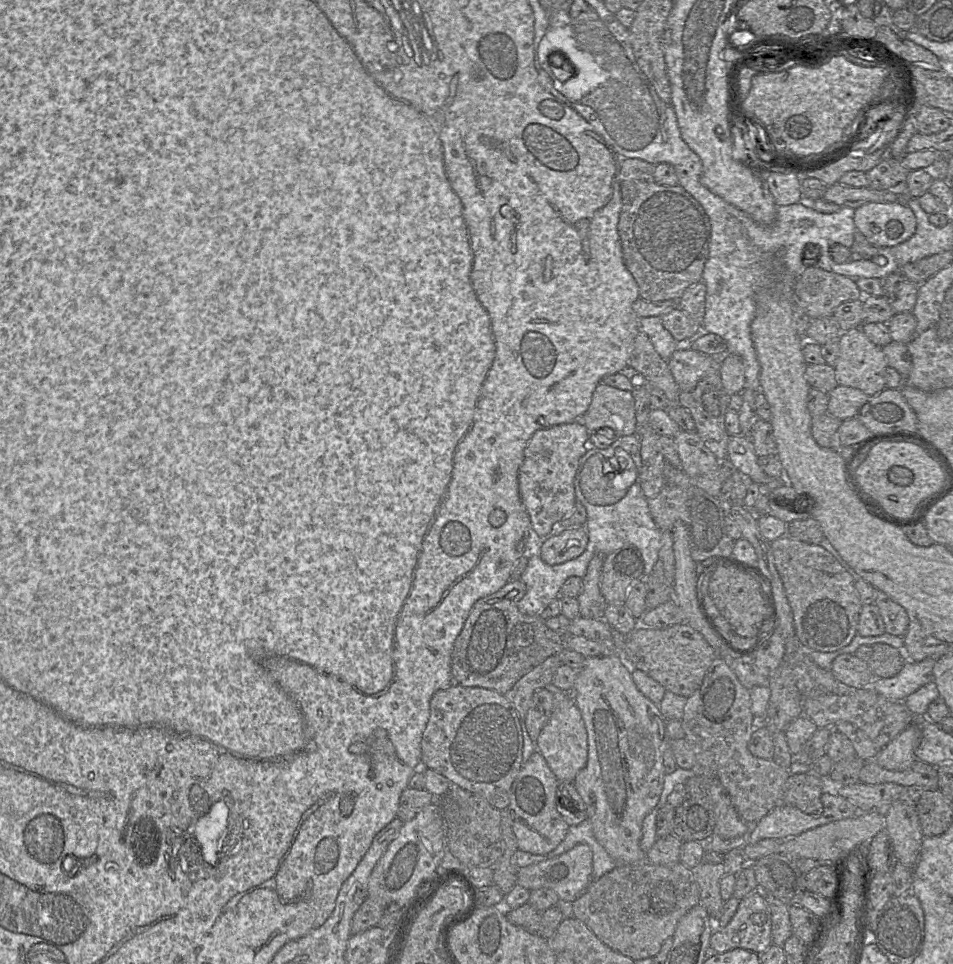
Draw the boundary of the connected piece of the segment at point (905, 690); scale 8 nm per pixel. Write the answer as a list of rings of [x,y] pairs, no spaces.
[[[907,660],[899,674],[892,678],[874,678],[870,687],[890,700],[904,701],[920,687],[934,682],[933,668],[936,660]]]

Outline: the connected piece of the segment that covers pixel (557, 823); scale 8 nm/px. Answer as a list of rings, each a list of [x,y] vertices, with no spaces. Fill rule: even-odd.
[[[535,750],[524,763],[515,778],[510,791],[510,803],[506,809],[510,817],[511,827],[517,840],[519,850],[534,855],[544,855],[554,850],[565,838],[569,825],[562,817],[556,806],[556,793],[559,781],[550,770],[542,754]]]

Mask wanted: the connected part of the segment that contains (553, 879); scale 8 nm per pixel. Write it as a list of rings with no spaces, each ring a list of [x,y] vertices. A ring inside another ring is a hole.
[[[578,844],[555,858],[547,859],[518,869],[517,885],[530,891],[552,889],[560,899],[574,902],[588,888],[592,880],[593,852],[586,844]]]

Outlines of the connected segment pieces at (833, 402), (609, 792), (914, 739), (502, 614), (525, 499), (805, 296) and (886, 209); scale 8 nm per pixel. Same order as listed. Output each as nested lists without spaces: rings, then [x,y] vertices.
[[[837,385],[828,397],[827,413],[842,421],[857,417],[862,406],[871,398],[857,388],[843,385]]]
[[[614,653],[610,656],[604,657],[587,657],[582,668],[579,669],[579,675],[574,684],[573,690],[568,693],[573,697],[574,702],[581,713],[588,738],[587,763],[585,767],[576,775],[574,779],[574,785],[583,799],[587,811],[587,818],[591,823],[596,840],[619,864],[635,864],[645,861],[646,853],[641,849],[640,846],[642,838],[642,825],[645,817],[657,805],[663,790],[664,779],[666,776],[663,764],[663,751],[664,744],[668,743],[669,741],[666,737],[666,720],[661,713],[659,706],[650,701],[638,690],[632,679],[631,671],[632,669],[619,653]]]
[[[912,724],[882,748],[874,760],[887,770],[907,770],[917,760],[915,751],[921,737],[920,728]]]
[[[520,579],[509,580],[500,590],[480,598],[472,607],[451,654],[453,683],[482,687],[504,695],[515,683],[548,657],[566,648],[566,636],[549,629],[538,615],[519,611],[517,603],[526,593]]]
[[[572,422],[536,431],[524,450],[519,468],[519,493],[535,532],[547,536],[552,525],[567,518],[575,507],[574,478],[581,457],[590,448],[590,433],[583,424]]]
[[[814,266],[796,278],[794,293],[811,319],[830,316],[841,303],[864,297],[854,279]]]
[[[904,201],[864,204],[855,210],[854,223],[871,244],[881,247],[905,242],[917,226],[913,211]]]

